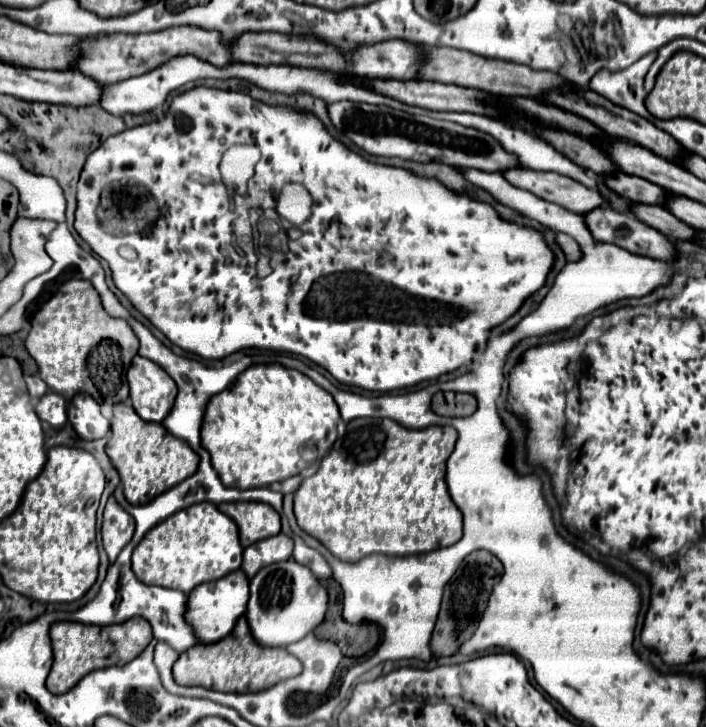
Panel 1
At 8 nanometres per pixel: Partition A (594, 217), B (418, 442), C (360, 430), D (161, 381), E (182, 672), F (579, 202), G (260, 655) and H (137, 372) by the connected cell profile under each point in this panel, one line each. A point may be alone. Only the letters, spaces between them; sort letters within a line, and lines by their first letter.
A
B C
D H
E G
F

